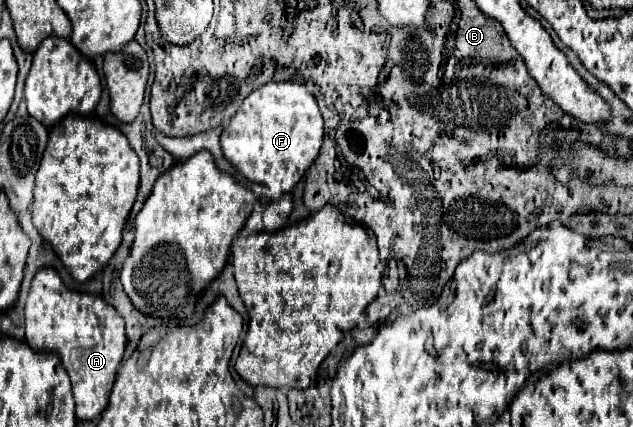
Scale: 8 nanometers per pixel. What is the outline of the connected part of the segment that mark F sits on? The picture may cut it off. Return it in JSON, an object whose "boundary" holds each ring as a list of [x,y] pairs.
{"boundary":[[[269,82],[253,90],[237,114],[231,118],[227,130],[221,134],[223,156],[251,182],[267,186],[271,192],[289,192],[315,162],[323,142],[323,118],[315,96],[299,82]]]}

